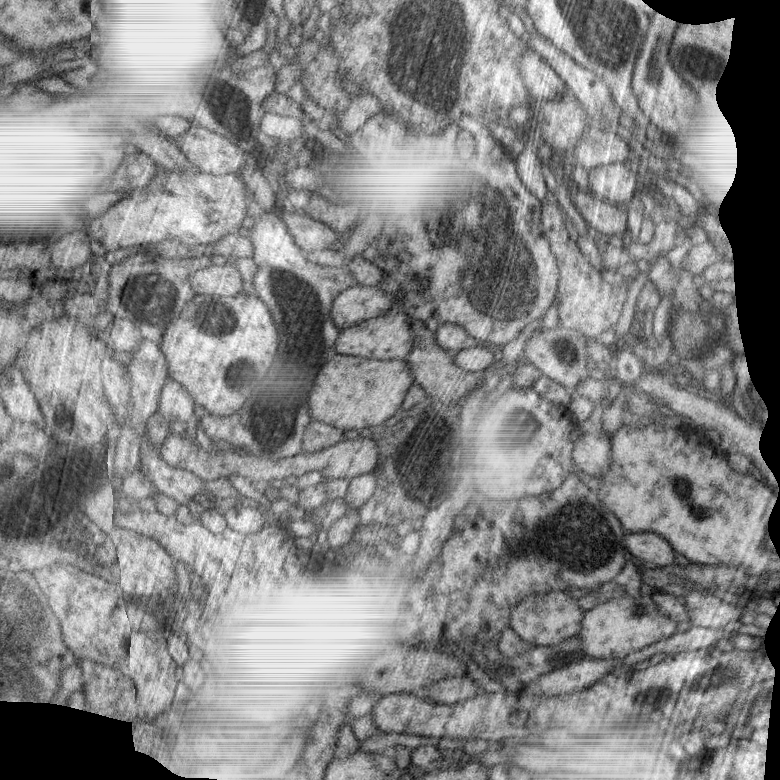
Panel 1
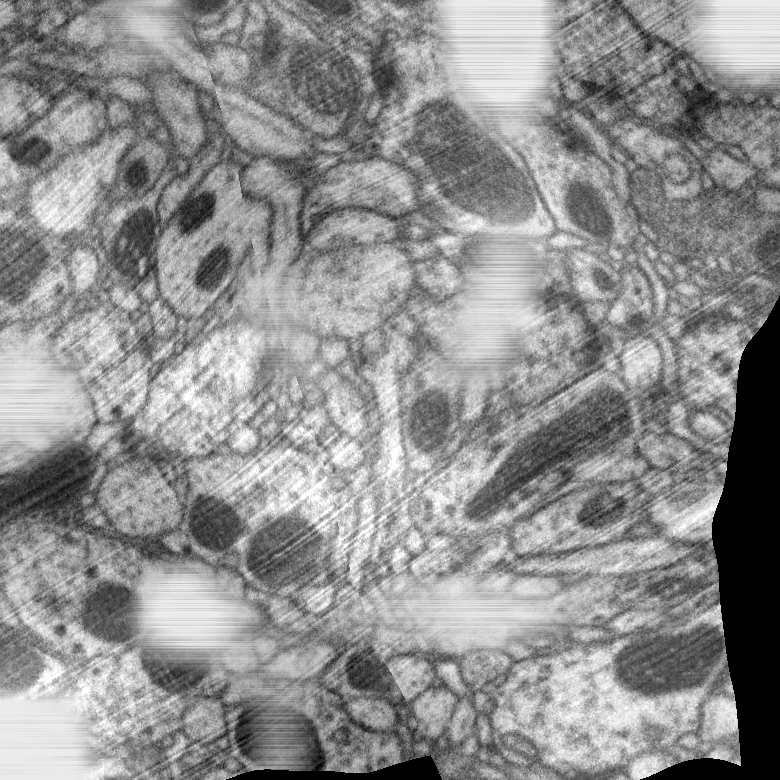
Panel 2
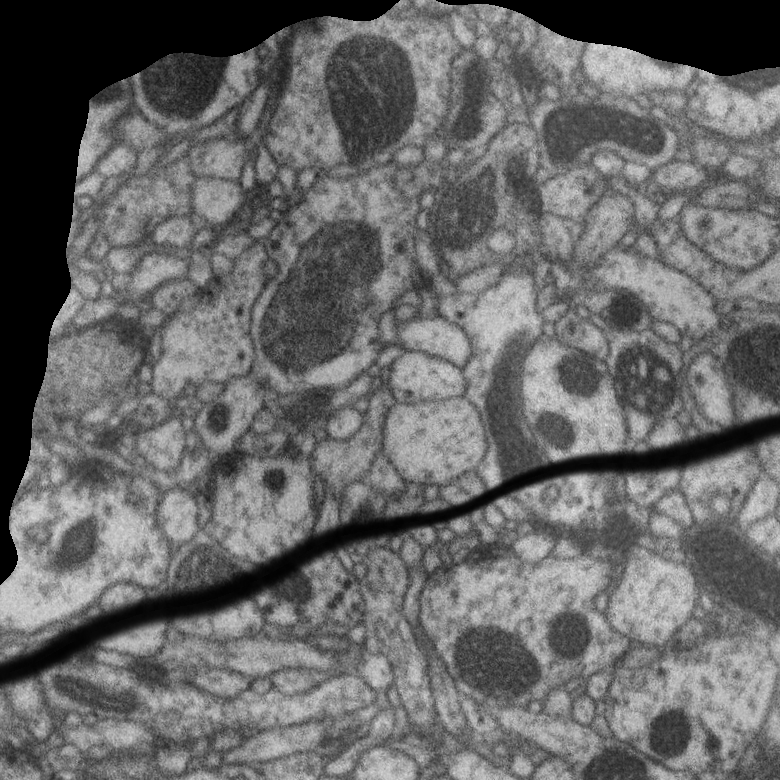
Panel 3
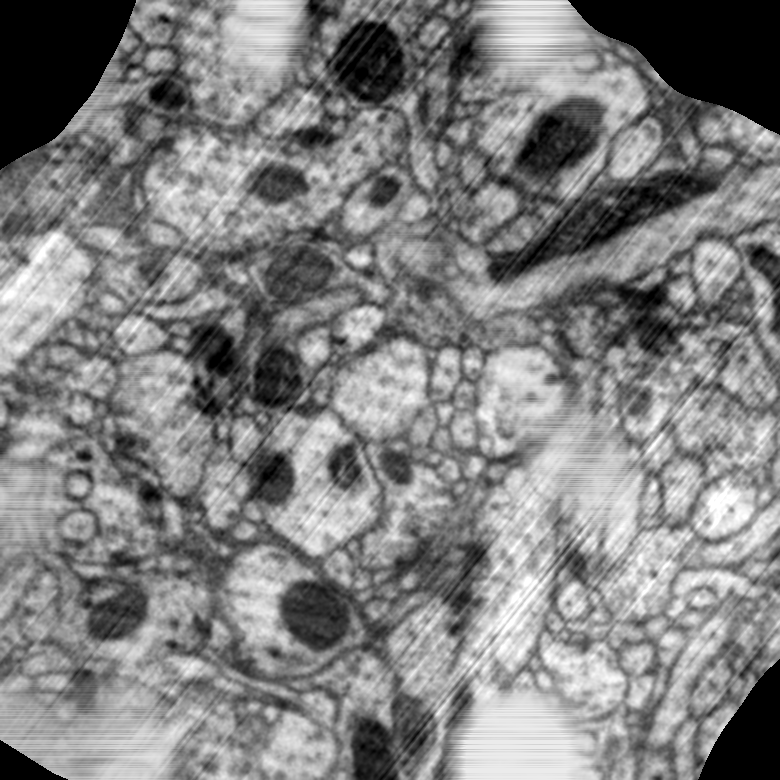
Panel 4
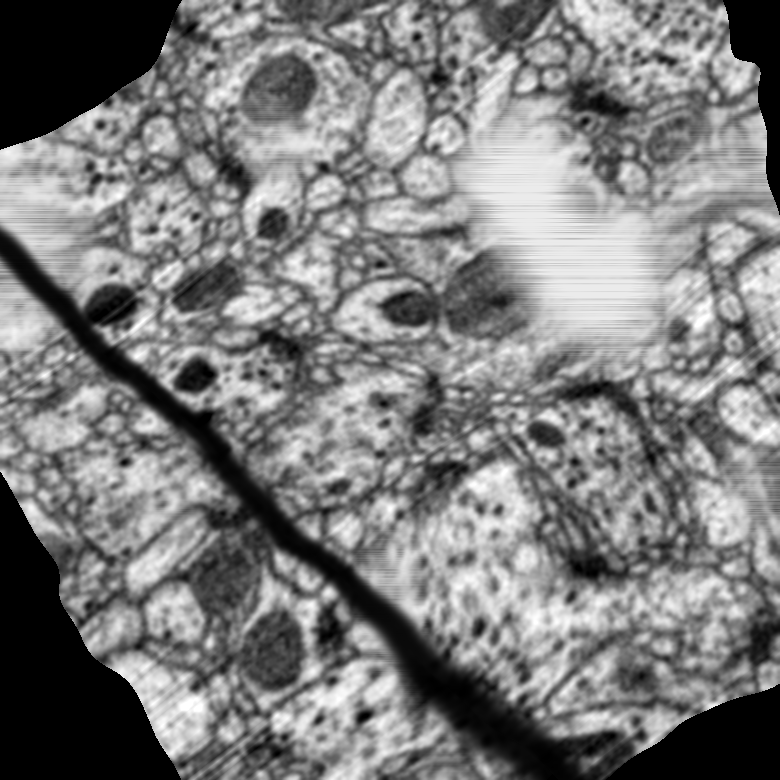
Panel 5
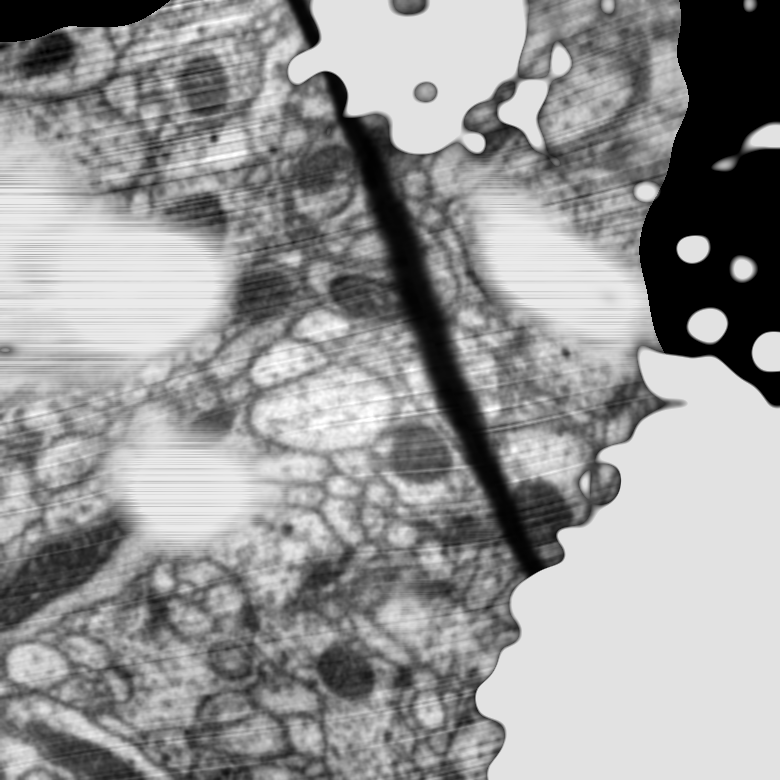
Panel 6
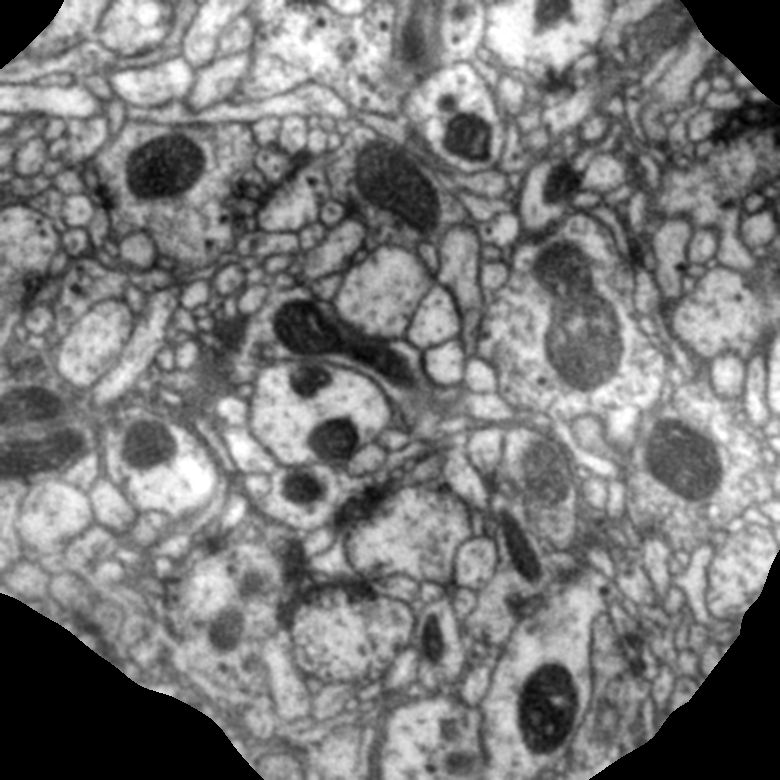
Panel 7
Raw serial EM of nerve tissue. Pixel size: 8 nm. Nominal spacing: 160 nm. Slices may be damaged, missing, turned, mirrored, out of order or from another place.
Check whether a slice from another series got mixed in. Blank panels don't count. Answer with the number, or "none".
5

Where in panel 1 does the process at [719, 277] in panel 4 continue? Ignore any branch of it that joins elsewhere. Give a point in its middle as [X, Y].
[613, 629]

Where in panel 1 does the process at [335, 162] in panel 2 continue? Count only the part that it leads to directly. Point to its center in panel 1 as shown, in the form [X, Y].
[272, 424]

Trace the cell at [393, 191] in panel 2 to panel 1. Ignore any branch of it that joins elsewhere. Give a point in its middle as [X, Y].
[358, 304]

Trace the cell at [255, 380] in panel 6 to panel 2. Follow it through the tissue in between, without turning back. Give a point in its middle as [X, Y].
[341, 229]

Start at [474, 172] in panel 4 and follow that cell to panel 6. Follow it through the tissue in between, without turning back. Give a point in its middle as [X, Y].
[39, 415]

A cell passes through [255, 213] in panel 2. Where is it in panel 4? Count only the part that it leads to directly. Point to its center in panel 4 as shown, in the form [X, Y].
[317, 490]

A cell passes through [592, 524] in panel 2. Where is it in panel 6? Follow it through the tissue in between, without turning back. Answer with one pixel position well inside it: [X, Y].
[85, 651]

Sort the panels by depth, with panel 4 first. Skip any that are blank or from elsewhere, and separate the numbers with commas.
4, 6, 7, 1, 3, 2

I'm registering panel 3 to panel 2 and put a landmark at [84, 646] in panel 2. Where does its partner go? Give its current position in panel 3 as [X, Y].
[707, 764]

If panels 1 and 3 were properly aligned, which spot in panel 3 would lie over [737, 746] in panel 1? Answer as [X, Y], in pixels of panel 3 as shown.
[18, 758]

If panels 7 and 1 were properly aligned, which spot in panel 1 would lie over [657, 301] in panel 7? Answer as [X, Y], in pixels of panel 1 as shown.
[530, 173]

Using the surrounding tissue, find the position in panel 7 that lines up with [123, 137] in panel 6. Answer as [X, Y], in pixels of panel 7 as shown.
[703, 363]

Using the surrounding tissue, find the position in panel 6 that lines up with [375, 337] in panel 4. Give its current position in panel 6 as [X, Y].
[286, 385]

